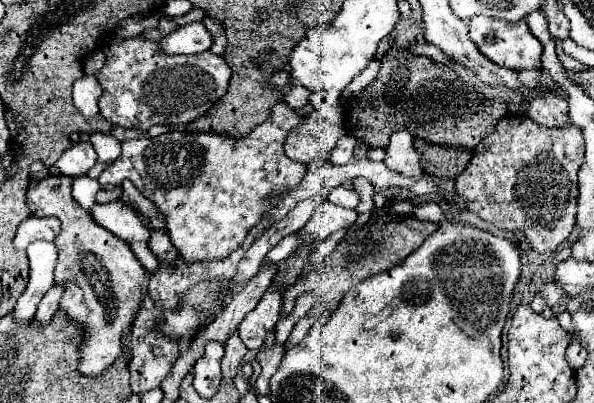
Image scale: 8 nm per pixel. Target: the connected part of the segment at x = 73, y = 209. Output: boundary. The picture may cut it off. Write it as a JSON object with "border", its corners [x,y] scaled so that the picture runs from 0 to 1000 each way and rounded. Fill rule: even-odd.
{"border":[[[81,434],[67,449],[51,449],[44,504],[54,533],[94,533],[104,553],[104,573],[98,593],[91,593],[98,613],[91,712],[108,712],[101,767],[138,831],[131,856],[131,921],[148,935],[165,935],[205,881],[205,836],[219,821],[249,727],[249,677],[212,598],[168,563],[155,533],[125,499],[118,439]]]}

